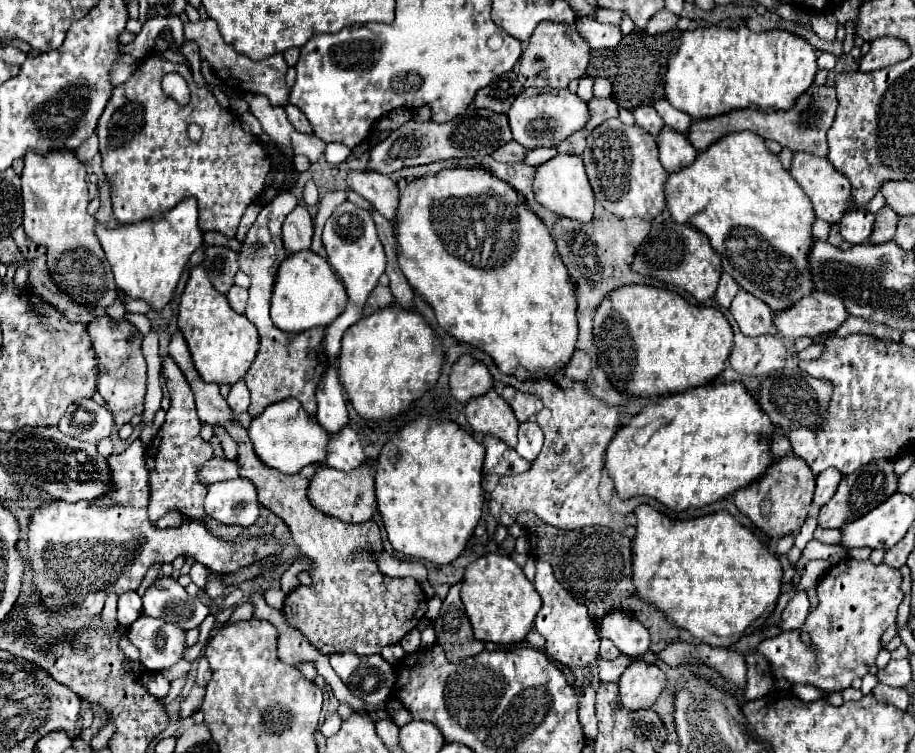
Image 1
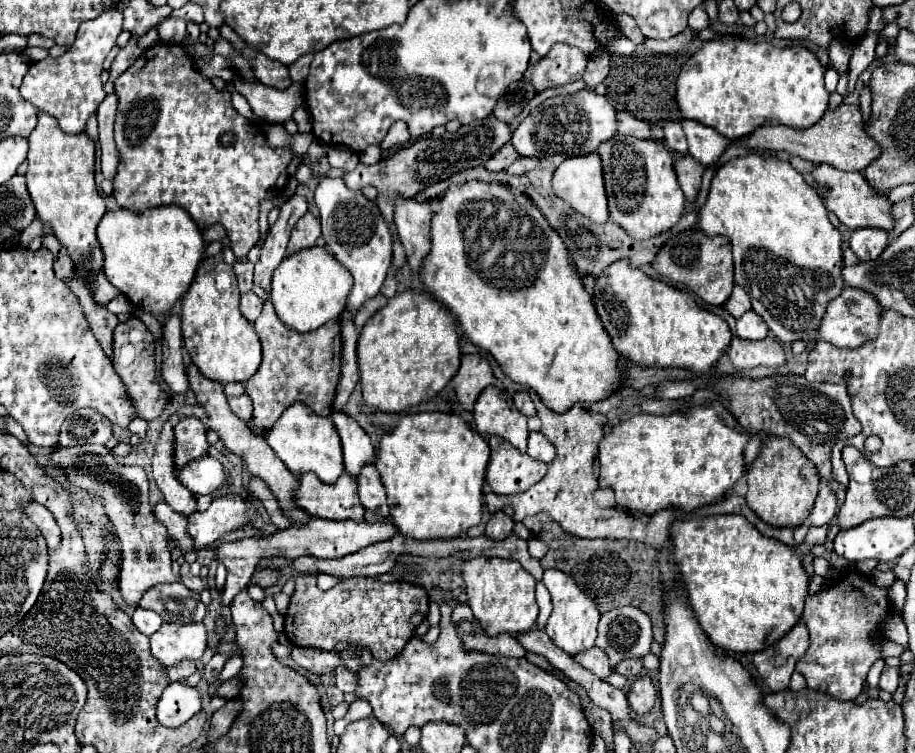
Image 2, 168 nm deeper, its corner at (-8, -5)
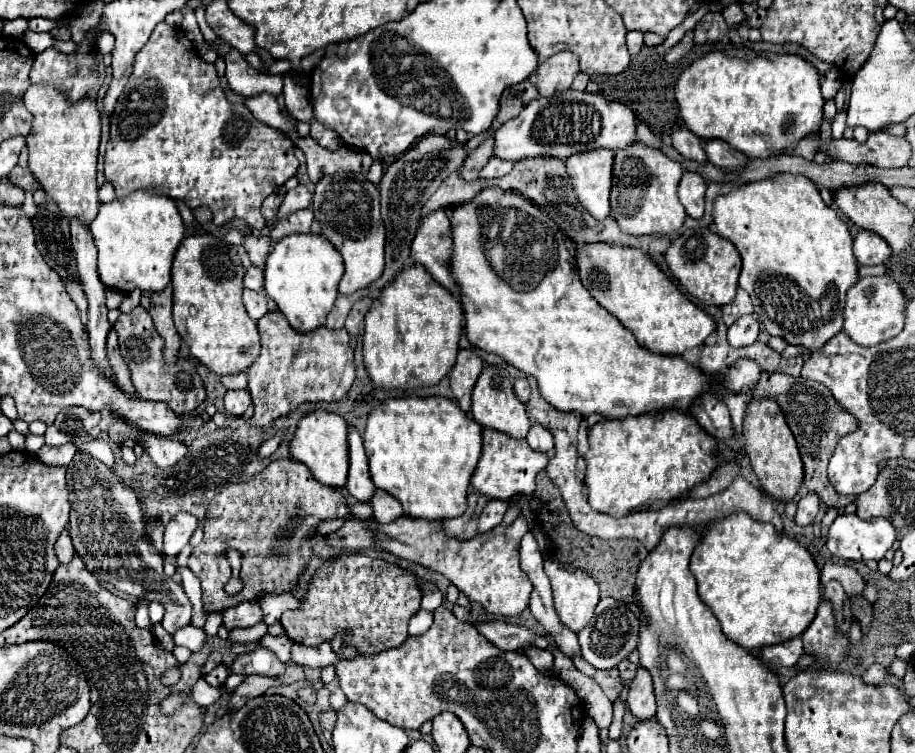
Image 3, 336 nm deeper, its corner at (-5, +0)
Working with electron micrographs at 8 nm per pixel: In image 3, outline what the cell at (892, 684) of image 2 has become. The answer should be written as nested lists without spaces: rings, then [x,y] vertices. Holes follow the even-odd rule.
[[[872,664],[872,666],[868,668],[868,672],[864,674],[862,680],[866,680],[868,684],[878,686],[878,684],[884,684],[884,682],[886,682],[886,676],[888,676],[888,668],[884,668],[882,664]]]

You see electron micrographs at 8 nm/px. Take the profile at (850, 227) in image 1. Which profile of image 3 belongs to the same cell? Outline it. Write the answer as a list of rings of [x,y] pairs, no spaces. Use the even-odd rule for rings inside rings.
[[[860,230],[854,238],[854,256],[860,264],[882,264],[892,254],[892,248],[874,232]]]

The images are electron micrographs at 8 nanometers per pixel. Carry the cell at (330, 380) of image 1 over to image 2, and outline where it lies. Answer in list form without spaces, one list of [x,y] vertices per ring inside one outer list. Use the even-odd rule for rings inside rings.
[[[333,413],[331,415],[337,433],[343,443],[343,457],[345,457],[345,471],[353,477],[361,473],[361,467],[365,463],[373,463],[375,449],[371,445],[369,435],[359,427],[357,421],[353,421],[345,413]]]

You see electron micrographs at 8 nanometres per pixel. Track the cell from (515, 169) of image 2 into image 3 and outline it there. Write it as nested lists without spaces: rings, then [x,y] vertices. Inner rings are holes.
[[[492,158],[480,172],[480,178],[496,178],[496,176],[504,176],[506,172],[510,172],[514,168],[516,162],[510,160],[502,160],[502,158]]]

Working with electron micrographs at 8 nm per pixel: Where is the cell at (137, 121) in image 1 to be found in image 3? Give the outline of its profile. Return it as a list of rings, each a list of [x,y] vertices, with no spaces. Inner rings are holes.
[[[160,22],[156,28],[154,28],[154,34],[150,36],[150,40],[146,42],[146,46],[136,54],[136,60],[134,60],[134,70],[126,82],[126,88],[122,92],[122,96],[118,98],[118,104],[114,108],[114,114],[112,114],[112,120],[110,120],[110,140],[108,140],[108,148],[106,148],[106,156],[104,156],[104,176],[108,182],[112,182],[114,190],[116,190],[116,198],[126,198],[128,194],[136,192],[136,190],[142,190],[142,192],[148,192],[148,194],[160,194],[160,196],[168,196],[172,200],[182,200],[190,210],[196,210],[200,206],[208,206],[212,212],[214,212],[214,220],[216,224],[226,224],[228,220],[232,218],[242,218],[246,220],[252,228],[256,230],[262,230],[266,220],[262,218],[260,214],[260,204],[266,196],[270,196],[280,184],[284,184],[288,178],[292,178],[298,170],[300,162],[294,154],[294,144],[290,142],[290,138],[286,138],[286,134],[282,134],[280,130],[274,130],[270,128],[268,124],[256,120],[252,116],[252,112],[244,106],[244,104],[230,104],[226,100],[226,94],[224,90],[220,88],[218,84],[218,74],[216,74],[216,68],[214,64],[206,64],[198,54],[196,54],[196,48],[192,46],[192,42],[184,36],[184,32],[180,28],[170,28],[166,26],[164,22]]]

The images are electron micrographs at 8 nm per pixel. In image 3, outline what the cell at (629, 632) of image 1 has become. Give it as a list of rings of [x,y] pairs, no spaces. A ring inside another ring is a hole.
[[[602,598],[596,606],[594,618],[588,622],[584,630],[578,632],[578,640],[586,662],[590,662],[596,668],[610,670],[616,668],[620,660],[628,658],[628,654],[638,648],[638,634],[640,634],[640,622],[634,616],[634,612],[614,598]]]

